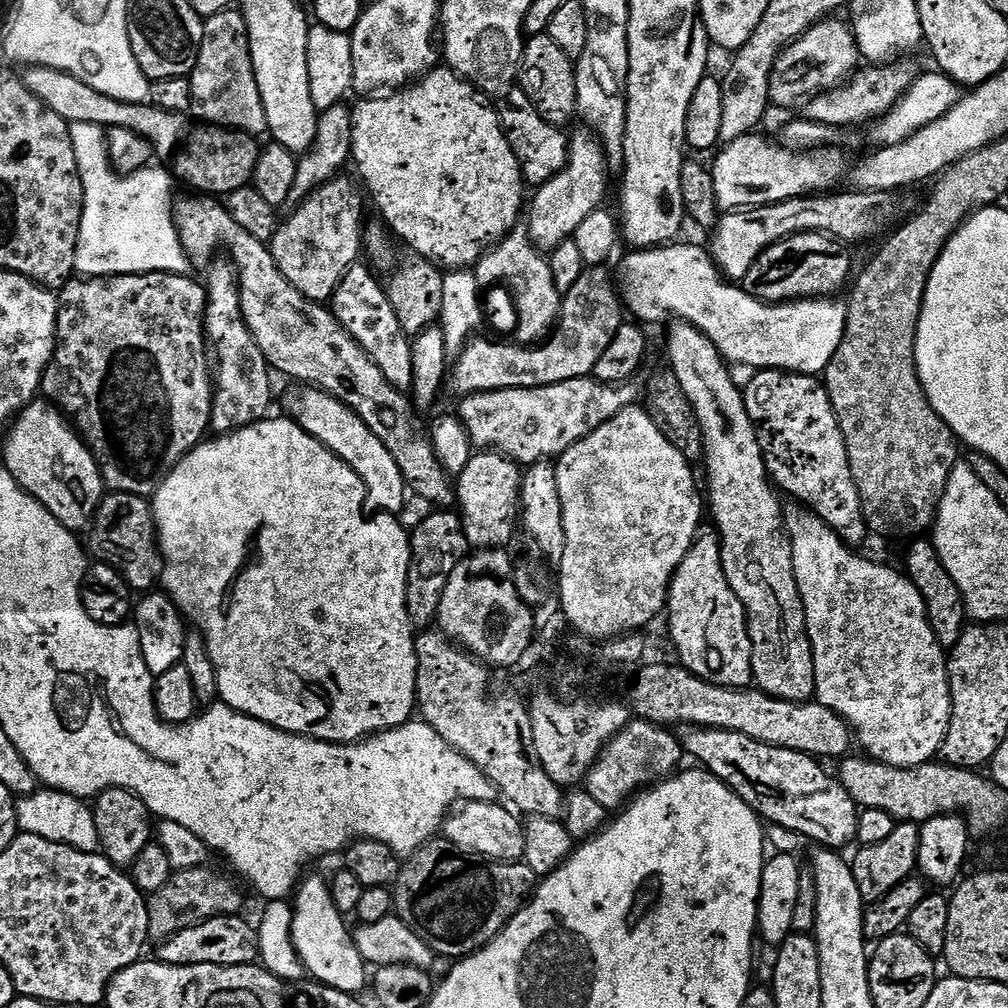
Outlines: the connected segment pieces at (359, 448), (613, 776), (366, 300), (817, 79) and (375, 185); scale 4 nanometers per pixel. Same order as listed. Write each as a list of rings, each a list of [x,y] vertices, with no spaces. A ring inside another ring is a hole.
[[[325,390],[312,391],[316,392],[308,392],[300,400],[304,407],[304,429],[328,445],[336,456],[342,457],[359,474],[368,491],[371,507],[380,508],[376,510],[384,514],[400,514],[404,508],[406,485],[398,462],[394,462],[394,454],[390,454],[382,438],[341,397]]]
[[[629,719],[628,725],[601,747],[600,757],[588,771],[586,790],[596,796],[604,808],[619,809],[637,790],[671,777],[681,767],[680,759],[685,756],[684,747],[667,727],[651,724],[649,720]]]
[[[364,262],[350,266],[350,270],[338,282],[330,301],[336,321],[366,350],[370,359],[386,374],[395,388],[408,390],[412,387],[412,340],[404,332],[390,304],[388,289]]]
[[[824,18],[812,25],[780,53],[775,70],[768,75],[770,101],[775,107],[776,104],[780,108],[803,105],[809,98],[831,89],[839,76],[847,77],[857,67],[856,60],[859,61],[861,55],[856,49],[856,39],[851,27],[845,21],[843,24],[840,20],[830,19],[834,18]],[[848,71],[850,72],[847,74]]]
[[[436,66],[431,69],[427,74],[419,77],[415,82],[409,83],[407,86],[401,87],[399,90],[393,91],[391,94],[380,94],[375,98],[364,98],[359,101],[360,105],[355,105],[352,121],[354,122],[354,130],[352,131],[352,160],[354,161],[354,165],[356,164],[356,168],[360,171],[360,176],[364,179],[363,187],[367,189],[369,188],[372,191],[372,196],[376,199],[376,204],[378,207],[384,211],[384,216],[386,219],[392,223],[391,231],[395,233],[397,237],[401,236],[402,239],[405,240],[406,243],[409,244],[411,251],[415,253],[417,256],[421,256],[422,258],[426,258],[429,260],[431,264],[439,266],[444,270],[468,270],[475,265],[476,261],[480,259],[481,256],[484,255],[485,252],[489,251],[493,246],[500,243],[501,240],[504,239],[505,236],[508,235],[509,232],[513,231],[517,227],[516,224],[521,223],[522,213],[526,208],[526,196],[524,200],[524,188],[526,189],[526,181],[522,173],[520,173],[520,160],[514,154],[514,150],[510,146],[510,142],[506,138],[506,134],[504,133],[504,126],[500,122],[500,114],[495,103],[492,104],[488,101],[487,91],[481,90],[477,85],[473,84],[471,80],[466,80],[464,77],[458,75],[456,72],[452,71],[451,68],[447,66]]]

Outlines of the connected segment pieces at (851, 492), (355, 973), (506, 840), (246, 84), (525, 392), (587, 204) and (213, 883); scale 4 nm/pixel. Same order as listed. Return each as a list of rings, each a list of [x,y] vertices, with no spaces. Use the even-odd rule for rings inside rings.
[[[760,370],[753,376],[756,377],[749,382],[748,388],[746,384],[743,389],[744,401],[746,410],[760,433],[760,449],[764,451],[769,477],[785,493],[788,491],[794,496],[801,496],[805,500],[803,503],[815,512],[845,544],[860,546],[856,544],[862,543],[867,536],[870,536],[870,529],[864,523],[864,511],[858,486],[854,482],[854,474],[850,470],[846,442],[823,379],[802,372],[781,370]]]
[[[305,875],[294,893],[294,903],[290,908],[290,927],[296,952],[300,956],[300,962],[304,965],[307,975],[309,977],[313,976],[313,981],[324,984],[328,988],[337,988],[343,992],[360,994],[364,984],[366,988],[369,983],[370,976],[369,973],[364,973],[366,971],[364,959],[362,954],[358,954],[353,933],[350,928],[348,932],[344,920],[346,920],[345,913],[339,912],[332,901],[332,890],[329,881],[327,879],[323,880],[320,876]]]
[[[465,800],[457,803],[444,818],[443,839],[460,852],[470,852],[485,860],[520,862],[524,858],[524,824],[511,807],[490,800]],[[501,804],[501,805],[500,805]],[[520,819],[520,820],[519,820]]]
[[[243,11],[219,12],[204,20],[204,37],[198,62],[190,73],[192,82],[191,115],[197,121],[225,128],[239,128],[242,132],[263,133],[268,126],[258,78],[250,54],[248,27]]]
[[[583,376],[541,388],[498,388],[489,392],[472,392],[459,401],[458,415],[477,449],[501,451],[517,464],[527,466],[539,460],[559,458],[569,446],[607,422],[610,417],[616,416],[623,408],[633,407],[637,403],[634,385],[632,382],[605,384],[603,380]]]
[[[580,126],[576,133],[571,133],[568,142],[568,161],[566,166],[554,178],[535,189],[536,197],[531,197],[526,212],[526,231],[537,248],[543,253],[550,253],[563,240],[575,237],[583,219],[601,207],[604,195],[608,192],[608,172],[610,165],[604,155],[600,137],[587,126]]]
[[[212,866],[179,869],[172,880],[166,882],[166,886],[162,886],[162,890],[147,897],[147,902],[148,938],[152,942],[169,940],[175,932],[181,932],[182,929],[194,926],[201,920],[209,920],[212,916],[229,915],[233,910],[240,910],[244,904],[235,882],[219,876]]]

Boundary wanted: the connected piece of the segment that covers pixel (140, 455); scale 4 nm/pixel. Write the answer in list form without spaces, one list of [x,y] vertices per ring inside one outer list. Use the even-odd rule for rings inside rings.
[[[122,272],[111,276],[73,278],[59,289],[60,309],[56,319],[56,355],[44,371],[42,392],[45,397],[55,401],[70,417],[71,423],[78,429],[84,443],[91,448],[92,456],[96,459],[96,465],[100,467],[104,483],[111,491],[129,491],[133,486],[140,486],[136,484],[146,483],[155,474],[156,468],[172,468],[189,448],[195,448],[205,439],[204,431],[209,431],[214,376],[210,371],[210,356],[206,351],[204,334],[204,311],[208,306],[208,294],[201,281],[199,284],[190,277],[191,275],[179,272]]]

